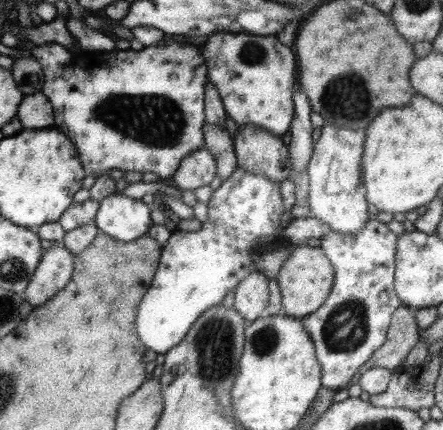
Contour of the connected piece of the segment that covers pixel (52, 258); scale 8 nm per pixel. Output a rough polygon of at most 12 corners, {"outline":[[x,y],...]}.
{"outline":[[49,247],[24,291],[36,308],[74,277],[74,252]]}

